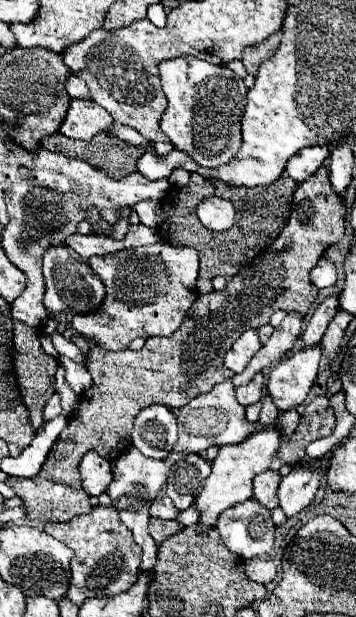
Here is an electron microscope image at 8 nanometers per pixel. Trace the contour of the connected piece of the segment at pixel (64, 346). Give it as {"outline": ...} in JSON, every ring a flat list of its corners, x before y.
{"outline":[[52,333,50,337,52,337,52,343,54,343,54,347,56,347,56,351,58,351,60,355,66,355,66,357,70,357,70,359,76,361,76,363,84,363,80,349,78,349,72,341,64,339,64,335,60,335,60,333]]}

